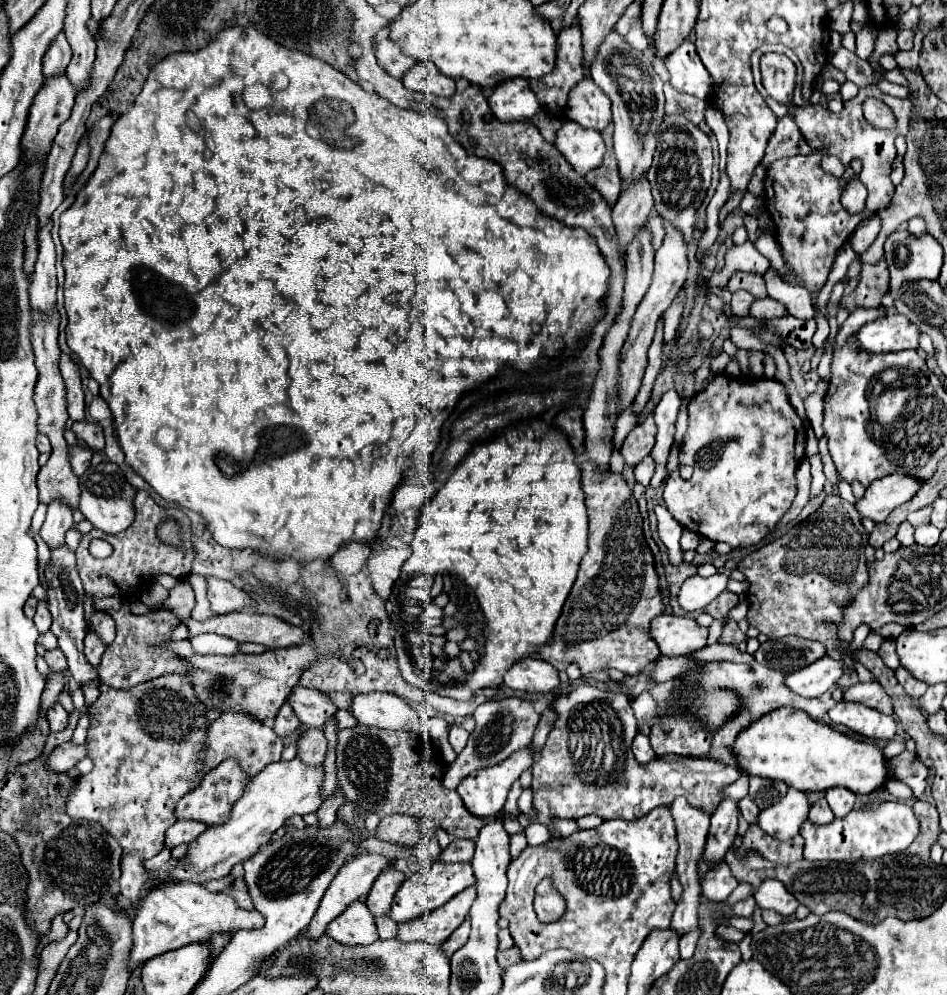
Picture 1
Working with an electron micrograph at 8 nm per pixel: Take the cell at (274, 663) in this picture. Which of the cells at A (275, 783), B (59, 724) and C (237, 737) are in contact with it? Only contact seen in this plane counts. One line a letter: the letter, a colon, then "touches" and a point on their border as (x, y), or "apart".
A: apart
B: apart
C: touches (246, 714)

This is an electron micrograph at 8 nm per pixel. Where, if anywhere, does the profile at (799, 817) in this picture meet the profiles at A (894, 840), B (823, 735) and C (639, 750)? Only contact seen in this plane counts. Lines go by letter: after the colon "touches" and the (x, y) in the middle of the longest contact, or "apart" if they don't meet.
A: touches (802, 825)
B: touches (797, 789)
C: apart

